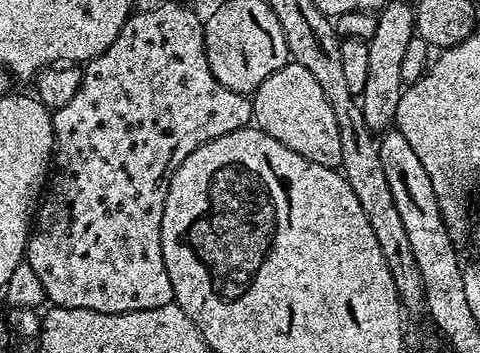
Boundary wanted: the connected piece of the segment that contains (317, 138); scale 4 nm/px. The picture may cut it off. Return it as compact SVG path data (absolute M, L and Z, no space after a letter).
M292 61L284 63L259 85L251 98L253 123L260 131L275 137L279 145L295 149L299 157L315 161L315 165L340 168L343 148L339 141L339 121L335 121L335 113L331 113L331 105L327 105L327 93L323 93L319 81L315 81L303 65Z

